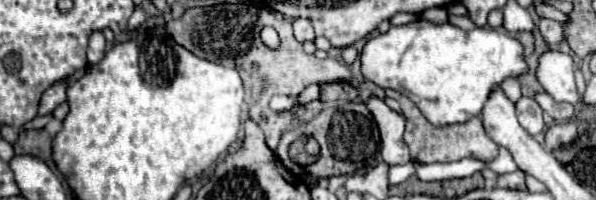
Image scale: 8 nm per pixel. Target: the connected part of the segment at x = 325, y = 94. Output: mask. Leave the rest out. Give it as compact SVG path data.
M322 84L320 86L320 100L334 102L334 100L356 100L358 92L350 84Z

